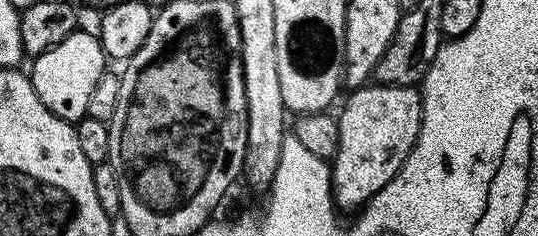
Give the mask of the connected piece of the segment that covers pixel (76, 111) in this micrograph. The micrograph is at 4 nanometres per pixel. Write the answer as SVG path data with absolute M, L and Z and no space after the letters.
M73 32L65 39L61 39L57 47L38 54L34 61L35 66L29 69L29 76L41 103L45 103L45 107L49 107L53 115L72 123L87 116L89 95L93 95L97 79L101 79L109 65L98 36L94 32Z

